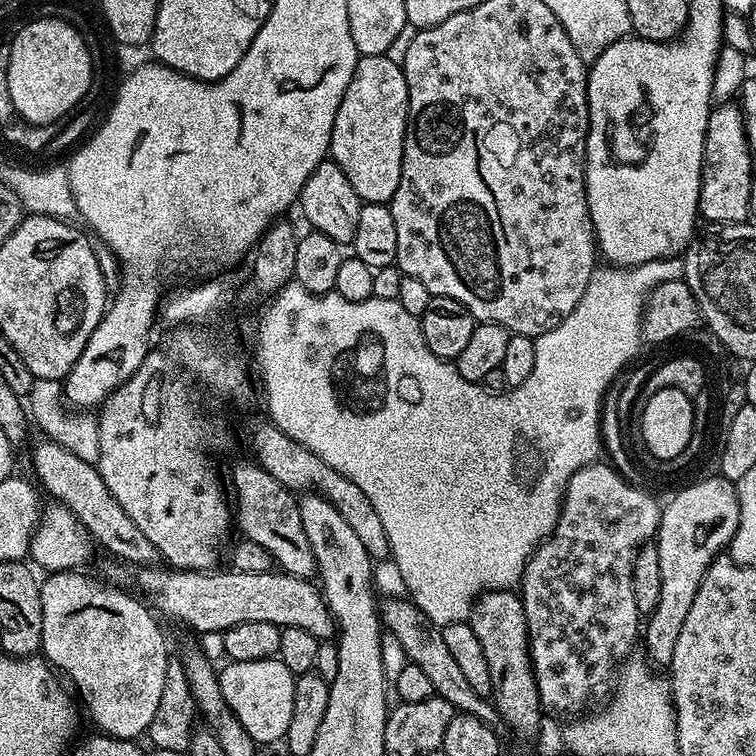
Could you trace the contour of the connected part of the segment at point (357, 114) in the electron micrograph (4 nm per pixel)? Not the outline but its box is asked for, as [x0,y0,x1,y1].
[328,55,408,204]

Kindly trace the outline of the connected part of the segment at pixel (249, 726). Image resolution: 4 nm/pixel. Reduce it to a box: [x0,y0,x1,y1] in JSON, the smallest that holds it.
[219,660,296,746]

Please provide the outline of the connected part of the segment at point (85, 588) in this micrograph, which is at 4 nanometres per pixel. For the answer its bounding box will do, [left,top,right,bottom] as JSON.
[40,570,170,740]

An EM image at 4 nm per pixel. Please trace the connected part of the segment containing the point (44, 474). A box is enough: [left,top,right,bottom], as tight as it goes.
[32,438,158,566]

